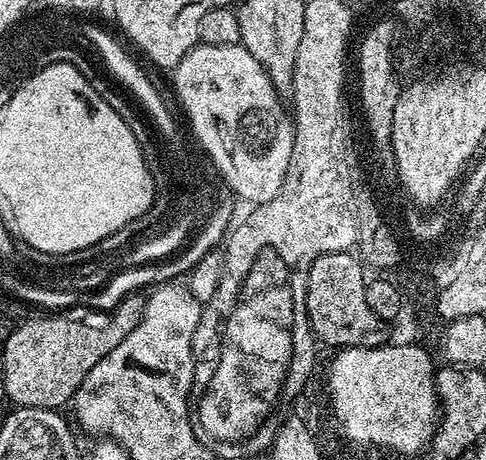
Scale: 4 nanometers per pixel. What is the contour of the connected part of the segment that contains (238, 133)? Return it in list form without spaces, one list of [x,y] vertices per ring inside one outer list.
[[[198,43],[196,48],[183,57],[172,69],[173,88],[181,99],[181,108],[189,115],[189,124],[197,135],[196,143],[208,156],[214,169],[229,183],[229,188],[241,200],[250,200],[256,206],[263,202],[271,202],[275,194],[279,194],[279,186],[283,186],[283,178],[287,174],[287,162],[291,162],[291,146],[293,145],[293,121],[290,109],[283,101],[271,78],[245,49],[242,43],[235,46],[211,46]]]

